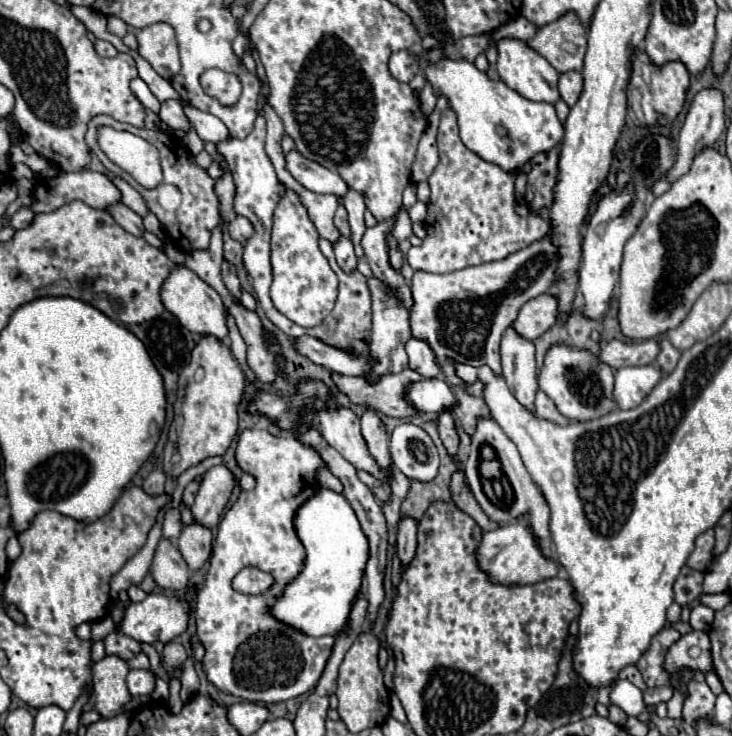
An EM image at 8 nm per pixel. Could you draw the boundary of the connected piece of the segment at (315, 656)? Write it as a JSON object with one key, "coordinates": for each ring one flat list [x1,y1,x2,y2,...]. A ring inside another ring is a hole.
{"coordinates":[[246,429,240,435,238,447,236,447,236,461,238,465,256,477,256,487,252,491,242,491,238,495,238,501,228,509,224,519,220,521,216,543,212,549,208,579,204,587,198,593,196,599,196,625,198,625,198,637,206,647,206,655,202,659,202,669,206,671,208,679,222,691,256,701,256,703,278,703,292,697,298,697,310,689,314,689,316,681,320,679,324,665,330,657,334,637,306,637,298,633,292,627,282,625,268,613,268,605,276,601,276,597,282,593,284,585,298,575,298,571,304,565,304,547,296,537,294,531,294,511,318,491,318,483,314,479,314,471,324,465,322,457,308,445,300,443,292,433,284,433,280,437,270,435,266,429],[246,565,258,567,260,571,266,571,274,577,274,585,262,593,262,595,244,595,232,589,230,581,232,577]]}

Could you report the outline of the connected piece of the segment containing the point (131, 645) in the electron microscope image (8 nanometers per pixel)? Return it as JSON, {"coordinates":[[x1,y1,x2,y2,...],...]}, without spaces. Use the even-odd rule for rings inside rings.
{"coordinates":[[112,631,110,635,106,635,104,645,106,645,106,655,118,655,124,661,130,661,140,653,140,645,132,637,126,637,120,631]]}

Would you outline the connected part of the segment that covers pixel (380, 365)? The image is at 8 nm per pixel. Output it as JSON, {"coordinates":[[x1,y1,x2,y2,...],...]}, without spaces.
{"coordinates":[[370,279,368,281,370,293,372,293,372,311,374,311,374,321,372,321,372,339,370,339,370,355,376,359,372,375,386,375,386,373,400,373,408,367,408,357,404,351,404,343,410,339,410,325,408,325,408,313,402,309,394,297,390,297,390,291,378,281]]}

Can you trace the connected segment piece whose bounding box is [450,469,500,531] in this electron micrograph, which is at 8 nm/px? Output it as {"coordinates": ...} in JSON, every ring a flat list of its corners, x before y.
{"coordinates":[[458,469,458,471,452,473,450,493,452,493,452,501,458,505,458,509,462,509,464,513,468,513,484,531,498,529,500,527,496,521,490,521,486,517,486,513,482,513,482,507,476,503,472,491,466,487,466,477,464,477,464,471,462,469]]}

